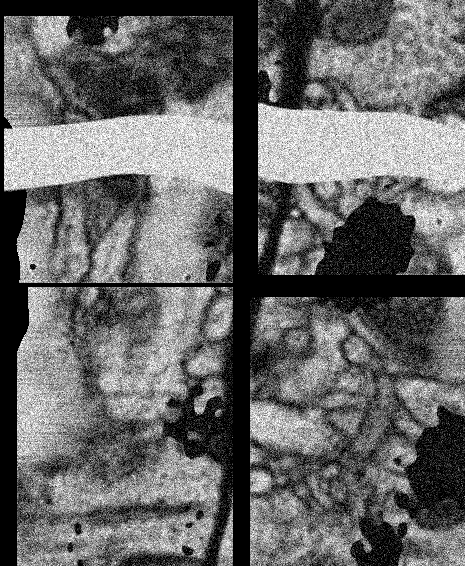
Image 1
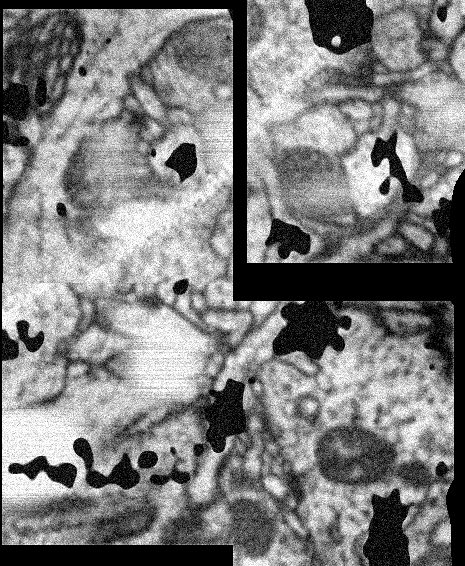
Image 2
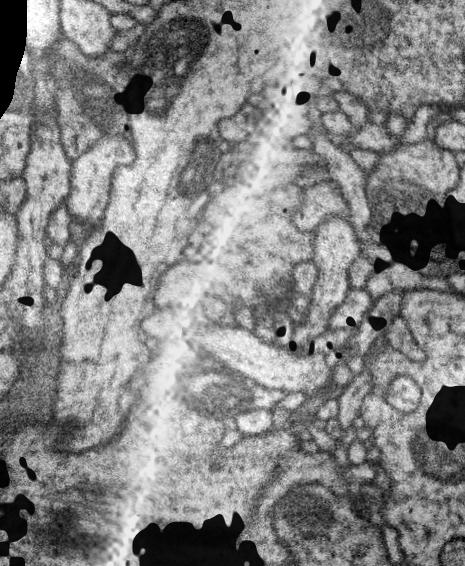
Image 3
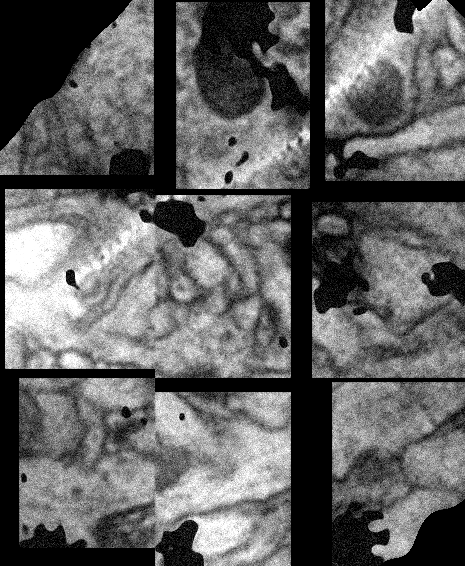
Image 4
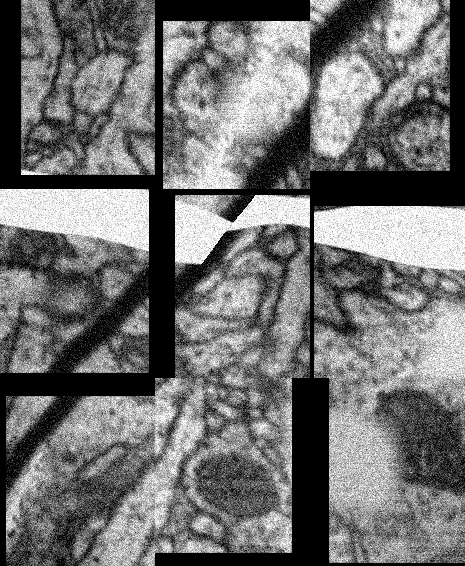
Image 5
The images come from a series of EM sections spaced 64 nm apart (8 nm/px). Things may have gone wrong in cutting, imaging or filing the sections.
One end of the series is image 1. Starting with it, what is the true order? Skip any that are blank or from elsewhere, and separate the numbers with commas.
1, 3, 2, 4, 5

